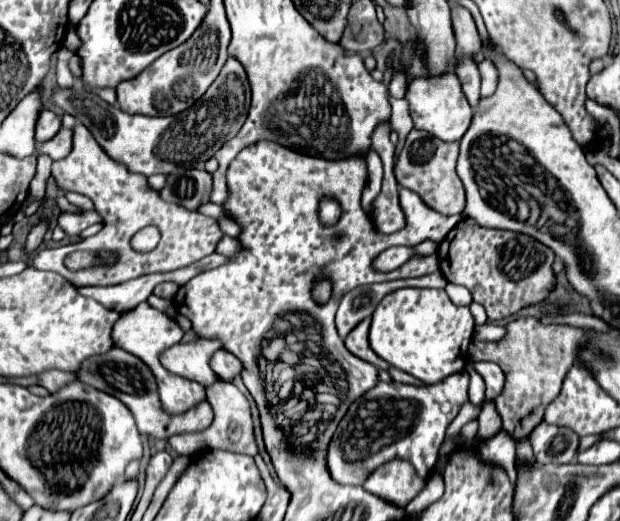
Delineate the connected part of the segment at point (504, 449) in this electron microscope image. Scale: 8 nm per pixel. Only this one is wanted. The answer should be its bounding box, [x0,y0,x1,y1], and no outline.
[479,432,517,486]

